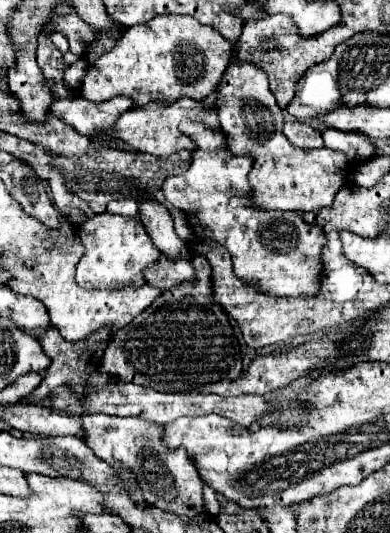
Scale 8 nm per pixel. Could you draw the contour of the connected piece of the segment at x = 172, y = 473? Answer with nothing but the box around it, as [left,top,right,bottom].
[80,414,204,516]

